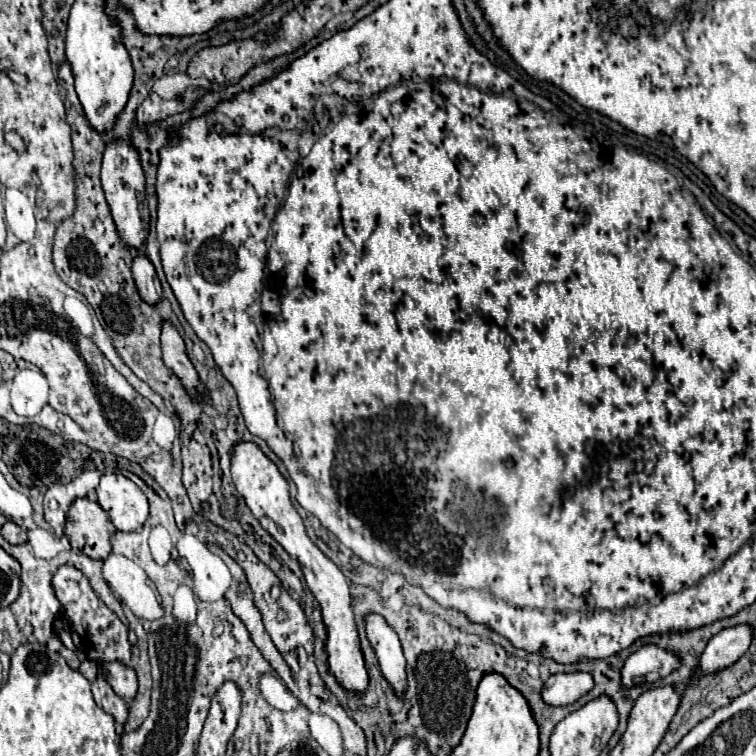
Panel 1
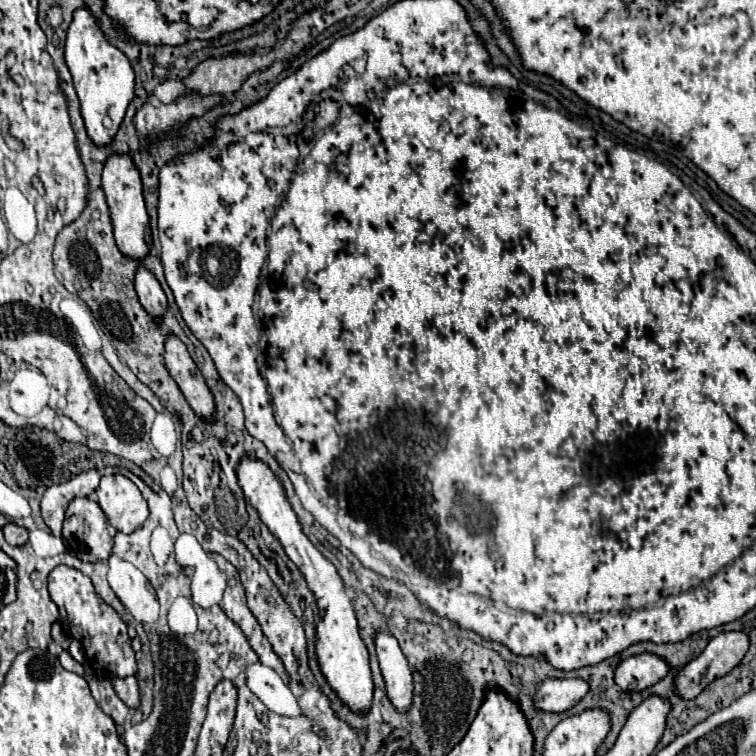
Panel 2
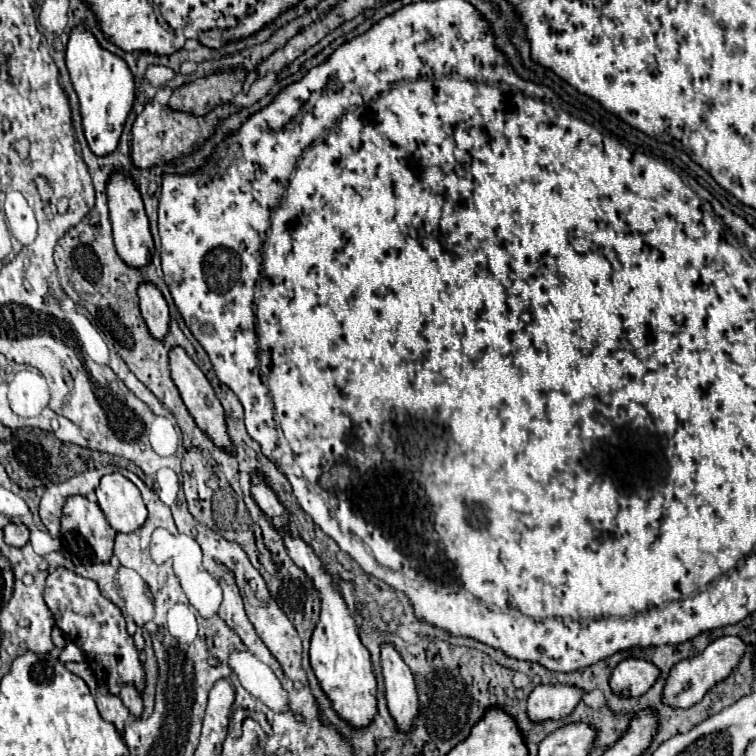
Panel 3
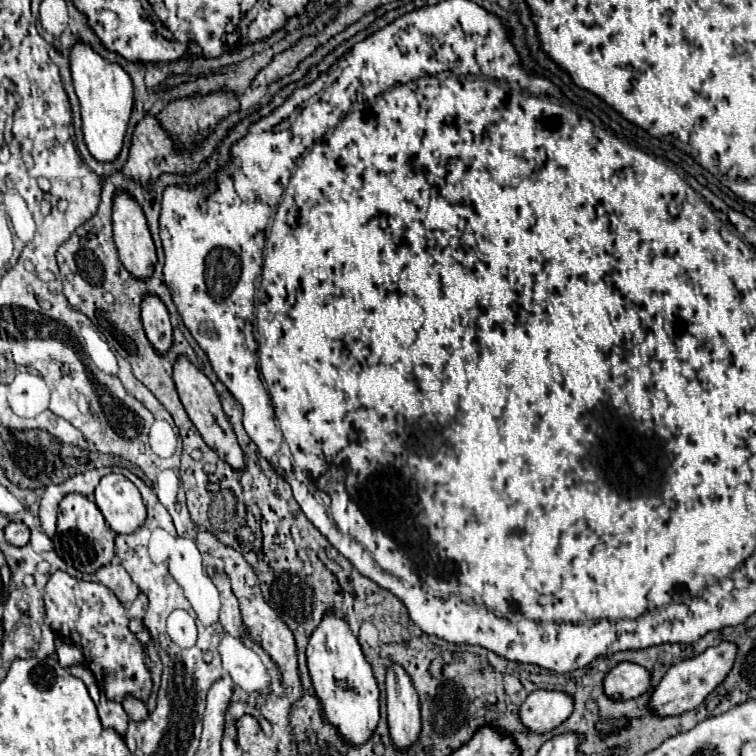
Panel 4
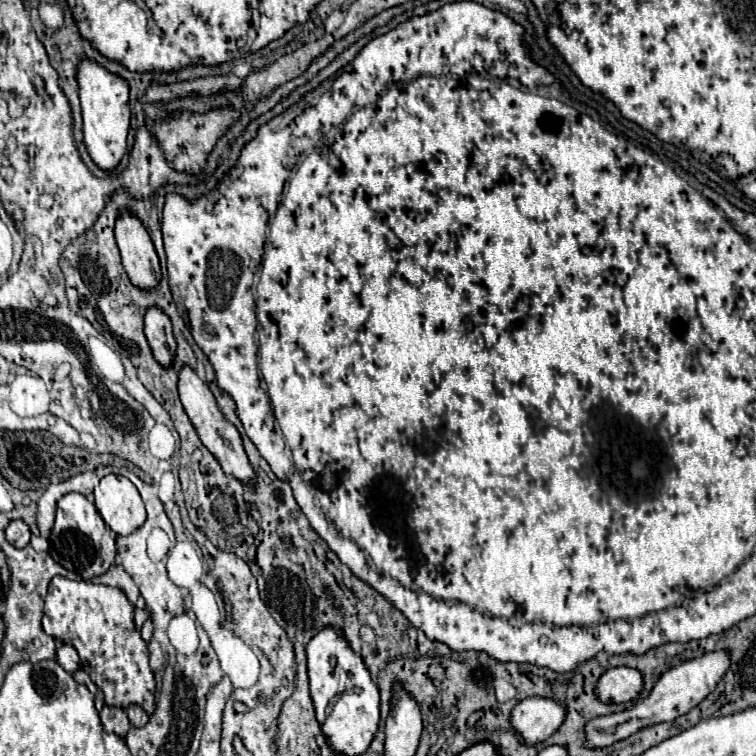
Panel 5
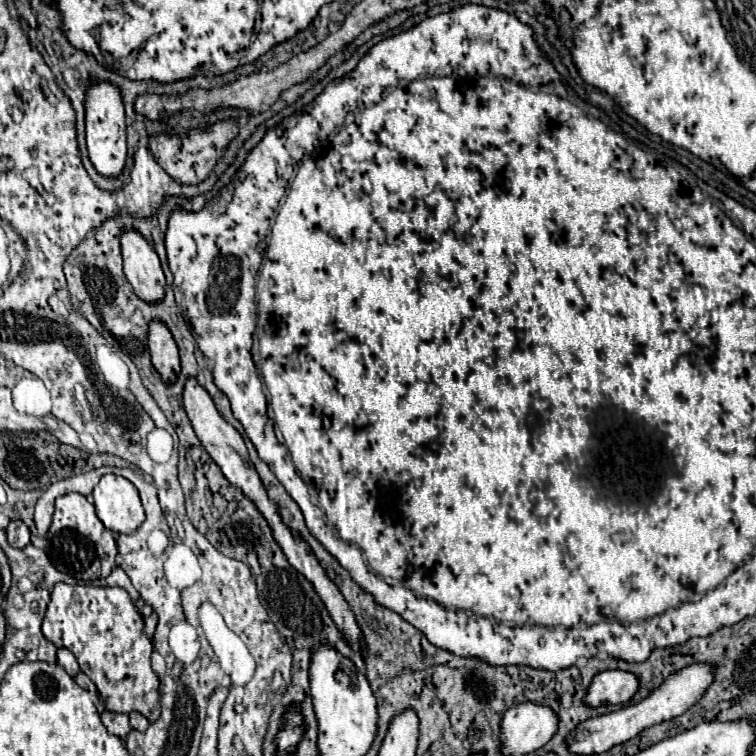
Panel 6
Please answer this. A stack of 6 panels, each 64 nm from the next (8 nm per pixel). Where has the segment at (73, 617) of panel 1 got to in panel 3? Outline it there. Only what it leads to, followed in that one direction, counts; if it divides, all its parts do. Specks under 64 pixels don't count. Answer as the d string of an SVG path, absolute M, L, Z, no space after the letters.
M56 568L48 574L44 600L54 614L56 626L62 628L68 640L82 648L96 678L106 678L112 694L118 694L124 684L134 684L140 692L144 690L144 668L140 664L138 650L134 648L134 640L126 632L126 620L120 608L100 594L94 580L78 576L66 568Z

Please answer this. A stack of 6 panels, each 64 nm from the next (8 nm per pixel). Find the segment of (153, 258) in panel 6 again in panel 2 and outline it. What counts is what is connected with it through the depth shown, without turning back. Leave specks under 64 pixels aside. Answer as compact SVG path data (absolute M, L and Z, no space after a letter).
M112 154L102 172L102 188L106 194L106 202L110 206L110 216L114 224L114 238L118 248L130 258L144 258L152 246L148 212L142 196L142 178L130 154Z

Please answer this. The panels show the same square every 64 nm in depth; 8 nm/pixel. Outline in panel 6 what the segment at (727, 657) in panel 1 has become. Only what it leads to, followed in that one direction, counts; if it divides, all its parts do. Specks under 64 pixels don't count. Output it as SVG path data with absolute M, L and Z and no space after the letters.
M696 662L696 664L688 664L682 670L670 674L648 698L644 698L638 704L632 706L624 706L616 712L604 714L604 716L596 716L592 720L586 720L584 724L580 724L580 732L584 732L580 738L574 738L570 748L576 754L600 754L610 750L616 744L624 744L626 740L634 738L638 732L642 732L644 728L650 728L654 724L666 722L666 720L674 720L680 714L684 714L688 708L692 708L702 696L704 692L710 688L714 680L714 666L706 664L706 662Z

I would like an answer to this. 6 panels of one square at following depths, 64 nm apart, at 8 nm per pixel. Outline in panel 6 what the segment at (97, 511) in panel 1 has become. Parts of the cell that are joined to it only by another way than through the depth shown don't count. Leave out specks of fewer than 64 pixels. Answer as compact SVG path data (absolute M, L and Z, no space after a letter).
M64 494L56 500L56 512L52 526L48 530L48 556L52 564L60 570L76 578L78 582L94 582L102 576L108 576L114 568L116 542L114 534L104 528L100 518L96 516L96 508L82 494Z

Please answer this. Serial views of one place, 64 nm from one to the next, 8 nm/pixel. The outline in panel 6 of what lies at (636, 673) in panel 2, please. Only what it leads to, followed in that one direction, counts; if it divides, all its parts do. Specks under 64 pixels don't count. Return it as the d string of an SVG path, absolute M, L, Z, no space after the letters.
M606 670L588 688L588 704L624 704L638 690L638 678L624 670Z

